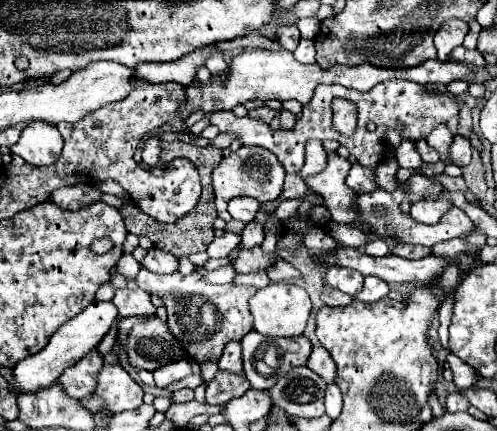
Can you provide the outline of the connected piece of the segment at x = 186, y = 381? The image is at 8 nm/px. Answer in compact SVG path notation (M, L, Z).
M200 374L190 375L180 381L172 383L168 387L166 387L166 389L171 392L174 392L174 391L182 389L182 388L195 389L203 382L204 381L202 380L202 377Z

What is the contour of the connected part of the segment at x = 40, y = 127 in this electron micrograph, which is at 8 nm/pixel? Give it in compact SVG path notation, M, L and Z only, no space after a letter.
M30 124L10 150L32 166L48 166L54 164L62 152L62 136L52 124Z

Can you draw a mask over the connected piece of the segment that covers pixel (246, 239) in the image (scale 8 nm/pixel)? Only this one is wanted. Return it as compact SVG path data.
M252 220L246 224L246 228L240 234L240 248L250 250L250 248L262 244L262 240L264 240L264 226Z

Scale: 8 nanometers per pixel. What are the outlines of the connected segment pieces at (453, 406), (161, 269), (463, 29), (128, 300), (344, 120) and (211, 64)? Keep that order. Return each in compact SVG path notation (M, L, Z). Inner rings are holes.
M454 392L454 394L448 394L446 398L446 410L448 412L458 412L458 410L468 410L470 408L470 402L460 394L460 392Z
M150 248L142 260L142 266L156 274L174 274L178 270L178 258L160 248Z
M448 20L440 26L440 30L434 34L434 46L438 50L438 60L446 62L450 58L450 52L464 42L464 36L468 32L468 24L462 20Z
M116 290L116 296L112 298L116 304L120 316L142 316L150 318L156 314L154 304L150 302L150 294L144 290Z
M334 100L332 102L332 126L342 132L344 136L352 136L356 130L356 120L358 120L358 108L356 104L348 100Z
M220 52L212 54L212 56L206 60L206 68L212 72L212 76L218 76L218 78L226 76L226 72L228 72L228 64L224 62L224 58L222 58Z

